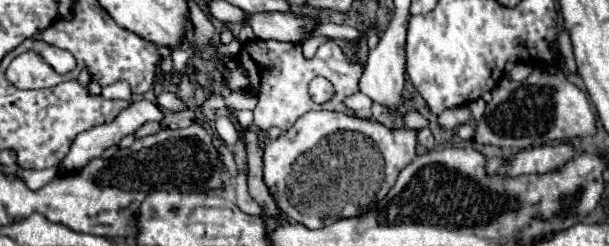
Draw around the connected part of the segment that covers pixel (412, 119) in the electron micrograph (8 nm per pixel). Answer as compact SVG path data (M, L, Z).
M408 112L408 114L404 116L404 122L406 122L410 128L414 128L414 130L420 130L420 128L424 128L424 126L430 124L430 120L424 118L424 116L418 114L418 112Z

